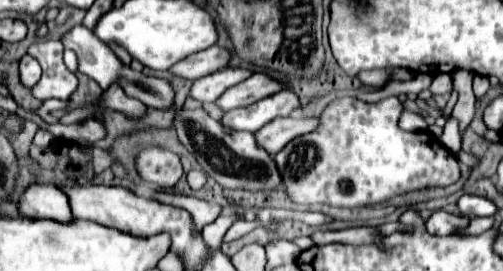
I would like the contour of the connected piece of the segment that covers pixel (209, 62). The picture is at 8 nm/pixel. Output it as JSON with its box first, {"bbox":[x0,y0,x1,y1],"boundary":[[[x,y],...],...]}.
{"bbox":[170,45,232,79],"boundary":[[[212,45],[206,51],[194,53],[194,55],[186,57],[184,61],[176,63],[170,71],[184,79],[200,79],[222,67],[228,67],[230,57],[232,57],[232,53],[228,49],[224,49],[220,45]]]}

